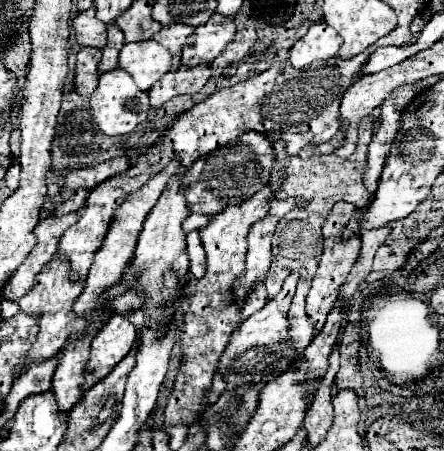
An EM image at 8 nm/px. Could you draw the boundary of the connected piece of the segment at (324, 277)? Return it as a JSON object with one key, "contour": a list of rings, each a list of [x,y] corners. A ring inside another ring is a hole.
{"contour":[[[340,202],[332,208],[332,212],[328,214],[328,218],[324,220],[324,226],[322,226],[322,232],[324,232],[324,254],[322,254],[322,260],[320,260],[320,266],[318,266],[318,272],[312,280],[312,288],[310,288],[310,294],[306,298],[306,312],[310,316],[310,320],[314,322],[314,328],[322,328],[324,322],[326,322],[326,316],[328,312],[332,310],[334,302],[338,300],[338,288],[342,286],[342,282],[346,280],[346,276],[350,274],[350,268],[354,266],[358,254],[360,254],[360,234],[352,234],[346,240],[342,240],[342,232],[344,228],[348,226],[350,218],[358,212],[360,208],[358,206],[352,206],[352,204],[346,204],[346,202]]]}

